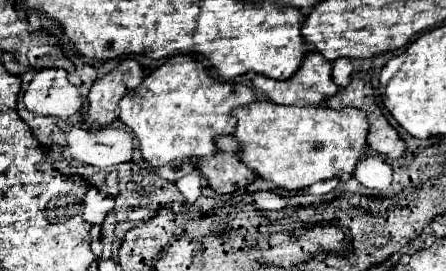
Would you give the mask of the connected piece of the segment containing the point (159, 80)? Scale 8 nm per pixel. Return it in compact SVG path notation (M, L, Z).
M173 55L169 57L161 67L151 71L143 83L135 89L129 91L121 101L119 101L119 119L133 131L133 135L139 141L141 155L147 163L153 167L161 167L169 161L175 159L191 159L191 157L207 157L215 153L215 143L213 139L217 135L231 135L235 131L235 117L229 115L231 109L239 105L251 103L253 91L241 83L227 83L219 81L211 73L207 73L207 67L197 61L191 55Z

